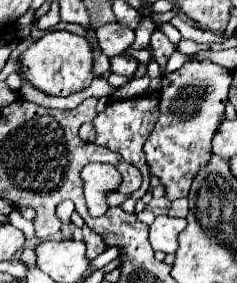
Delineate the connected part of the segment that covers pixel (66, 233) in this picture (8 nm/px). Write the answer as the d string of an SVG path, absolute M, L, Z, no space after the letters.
M65 200L65 202L61 202L59 206L57 206L57 216L61 220L61 232L63 239L72 238L72 231L69 230L71 224L71 214L73 214L73 210L75 210L75 206L73 206L73 202L71 200Z

